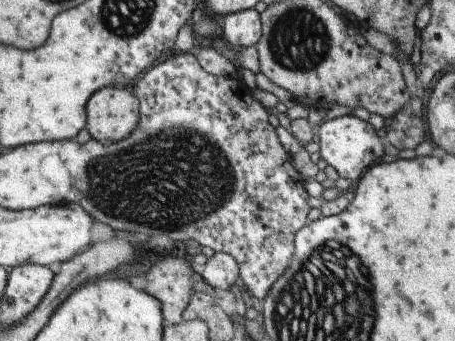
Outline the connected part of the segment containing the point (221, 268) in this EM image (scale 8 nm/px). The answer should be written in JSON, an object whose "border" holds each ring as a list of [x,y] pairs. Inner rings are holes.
{"border":[[[215,252],[200,269],[201,278],[216,291],[228,293],[239,281],[240,265],[233,255]]]}

